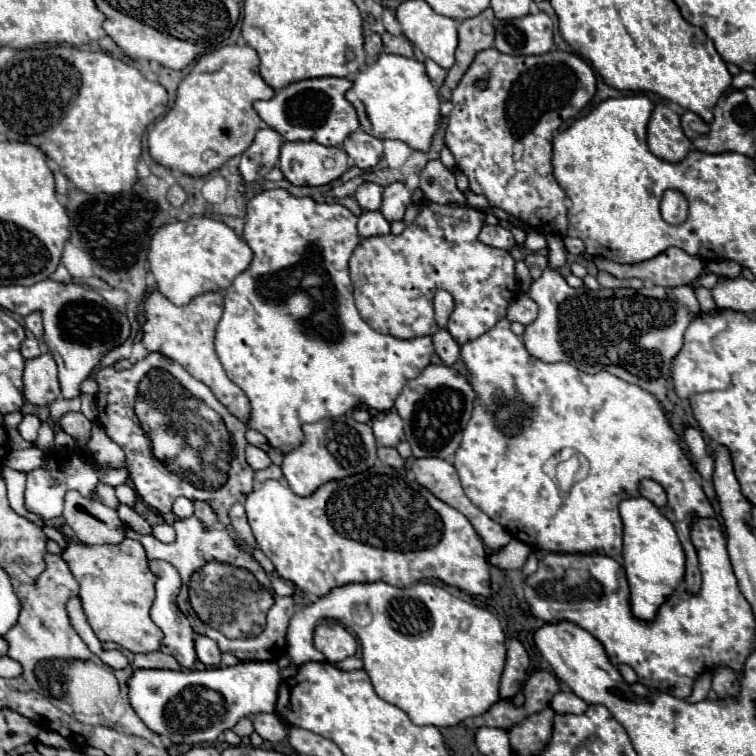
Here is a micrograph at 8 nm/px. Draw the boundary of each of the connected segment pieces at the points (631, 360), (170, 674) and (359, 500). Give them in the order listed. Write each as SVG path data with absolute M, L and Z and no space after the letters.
M548 235L548 269L530 283L526 295L534 300L538 309L538 317L534 323L526 325L522 341L526 351L530 351L530 355L534 355L536 359L544 361L544 363L558 363L558 361L566 361L572 363L574 367L578 367L584 373L600 373L602 369L608 369L608 373L640 385L644 391L652 393L664 407L670 405L668 397L666 397L666 387L668 387L668 379L670 379L670 363L674 361L674 355L678 355L678 351L682 349L682 337L686 327L694 321L694 315L700 313L700 305L696 299L696 287L694 285L682 285L682 287L672 287L670 289L670 301L668 301L668 289L664 287L642 287L638 291L632 289L598 289L598 291L590 291L590 289L574 289L570 287L564 277L556 271L558 267L562 267L566 263L566 251L562 245L562 239L558 235Z
M246 661L234 667L204 671L136 669L128 679L128 697L132 709L150 731L168 735L172 743L212 743L226 729L232 729L242 717L274 713L280 681L280 667L274 661Z
M374 465L364 473L326 481L308 497L294 495L284 481L264 481L248 495L246 515L258 547L274 563L278 575L292 581L300 591L318 597L326 595L332 587L346 583L384 581L394 587L410 587L426 577L440 579L470 595L490 595L486 547L472 523L426 487L414 479L410 481L404 473L398 475L392 467Z

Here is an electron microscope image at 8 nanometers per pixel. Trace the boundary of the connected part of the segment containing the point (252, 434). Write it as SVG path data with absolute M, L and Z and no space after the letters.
M248 429L248 431L246 431L246 439L248 439L248 443L250 443L250 445L260 447L262 451L270 451L270 443L266 443L266 437L264 437L262 433L258 433L258 431Z

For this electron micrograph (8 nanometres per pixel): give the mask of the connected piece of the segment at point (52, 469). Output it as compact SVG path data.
M52 453L48 457L48 465L46 467L30 471L26 477L28 477L26 479L26 503L24 503L26 509L36 511L38 515L42 515L42 519L54 519L54 517L58 517L62 513L64 493L68 489L78 489L82 495L92 497L96 481L104 481L104 483L108 483L112 487L122 485L128 479L128 469L118 469L118 471L104 469L104 467L96 467L96 465L88 463L86 459L78 457L76 453L64 453L64 455Z

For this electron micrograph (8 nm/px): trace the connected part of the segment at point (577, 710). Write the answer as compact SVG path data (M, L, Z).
M562 689L560 693L556 693L556 695L554 695L554 699L552 699L550 707L552 707L558 715L578 715L586 711L588 704L570 690Z

